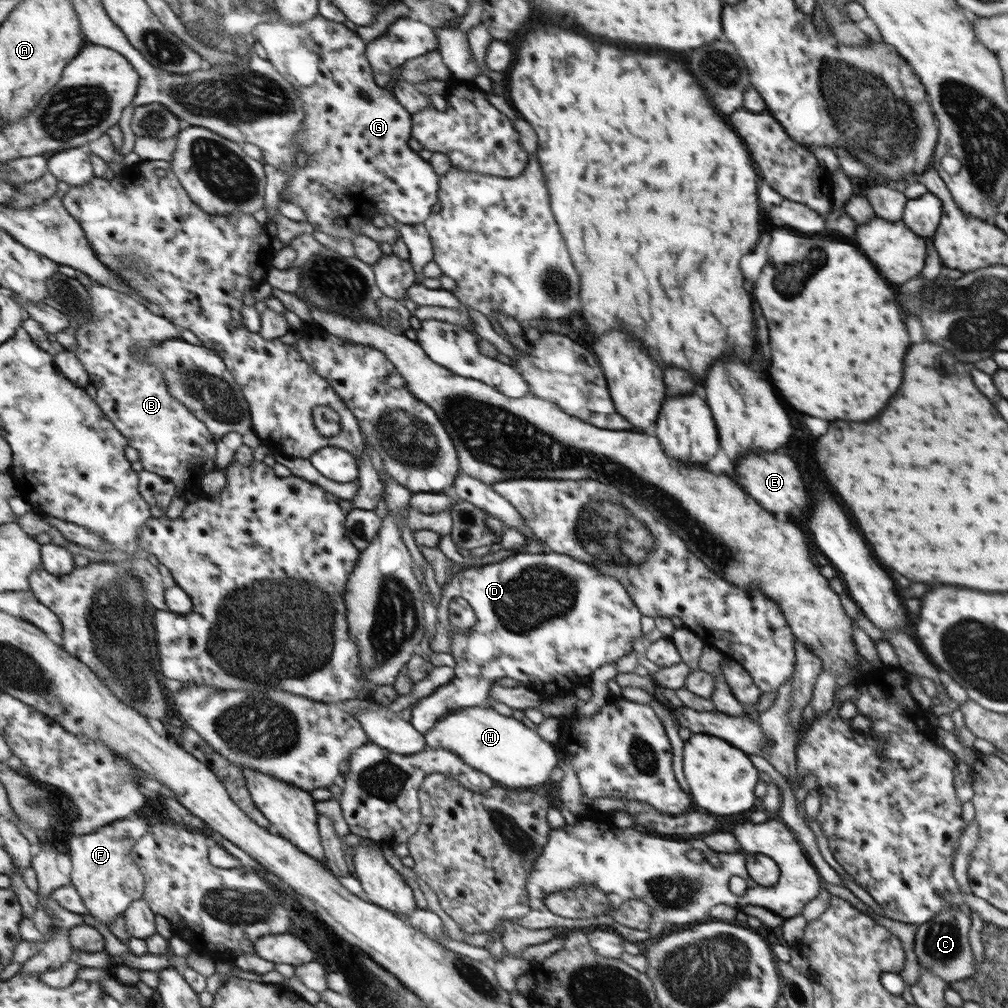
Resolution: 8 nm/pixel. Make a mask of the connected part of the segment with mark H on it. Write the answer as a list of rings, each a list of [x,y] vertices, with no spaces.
[[[489,706],[457,710],[439,720],[437,726],[423,736],[427,747],[449,750],[493,781],[511,788],[533,787],[549,782],[549,776],[557,764],[553,744],[545,741],[538,732],[527,728],[521,720],[503,716]]]

